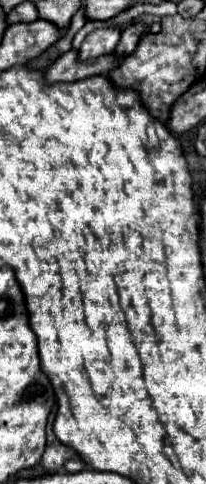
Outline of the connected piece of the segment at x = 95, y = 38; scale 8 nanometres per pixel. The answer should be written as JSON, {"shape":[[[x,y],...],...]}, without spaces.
{"shape":[[[96,29],[84,39],[78,51],[78,61],[88,61],[88,59],[102,57],[102,55],[110,55],[114,53],[114,47],[118,41],[120,41],[118,29]]]}

